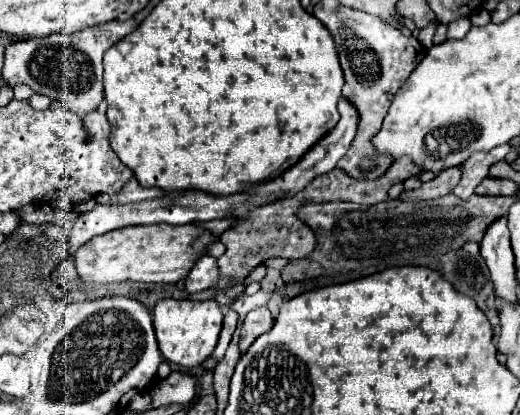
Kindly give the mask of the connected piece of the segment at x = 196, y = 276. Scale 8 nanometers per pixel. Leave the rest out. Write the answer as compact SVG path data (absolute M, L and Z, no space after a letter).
M207 256L207 258L201 258L193 272L185 278L185 290L187 292L201 292L201 290L207 290L211 284L217 282L217 260L213 256Z

